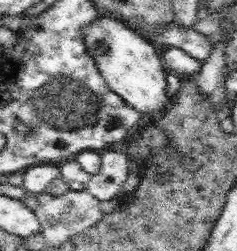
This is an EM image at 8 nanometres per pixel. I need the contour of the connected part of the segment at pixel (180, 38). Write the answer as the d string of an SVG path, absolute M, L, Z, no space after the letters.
M169 23L167 27L159 27L159 33L149 38L152 42L164 46L179 47L191 58L203 63L212 53L213 44L195 28L180 27L177 23Z

